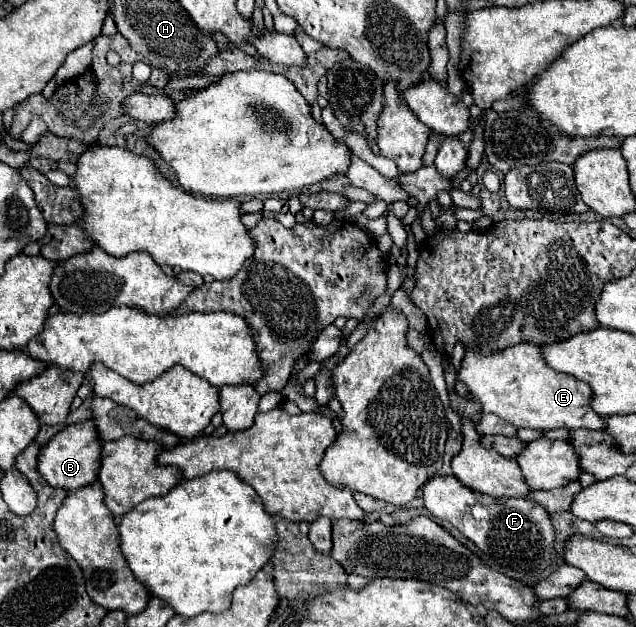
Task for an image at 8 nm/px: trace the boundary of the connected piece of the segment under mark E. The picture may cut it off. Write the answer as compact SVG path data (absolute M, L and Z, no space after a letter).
M518 344L510 346L492 354L484 354L476 348L466 348L466 354L460 362L458 368L458 380L466 384L470 396L482 404L482 412L494 414L508 424L516 428L536 428L536 430L548 430L548 428L588 428L588 430L602 430L604 418L600 418L592 408L590 408L590 398L592 390L588 388L586 382L576 380L570 374L556 372L546 366L546 362L540 356L540 346L532 344Z

